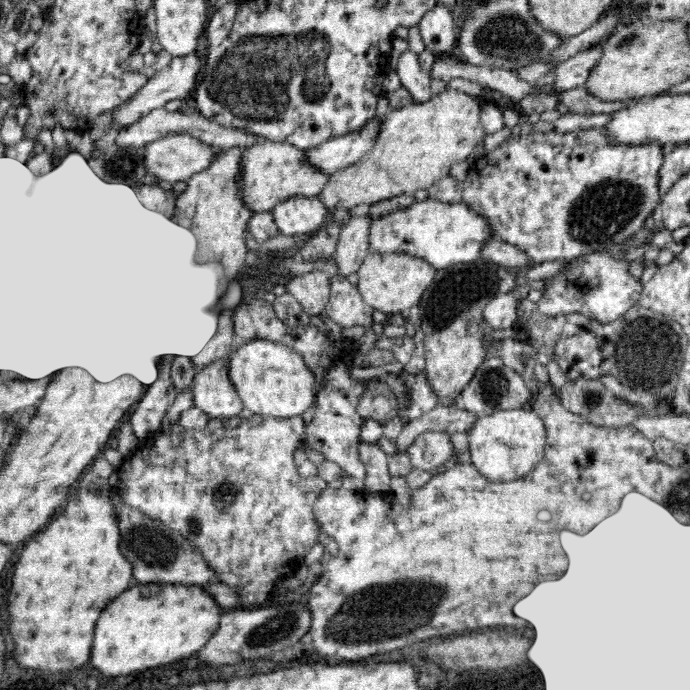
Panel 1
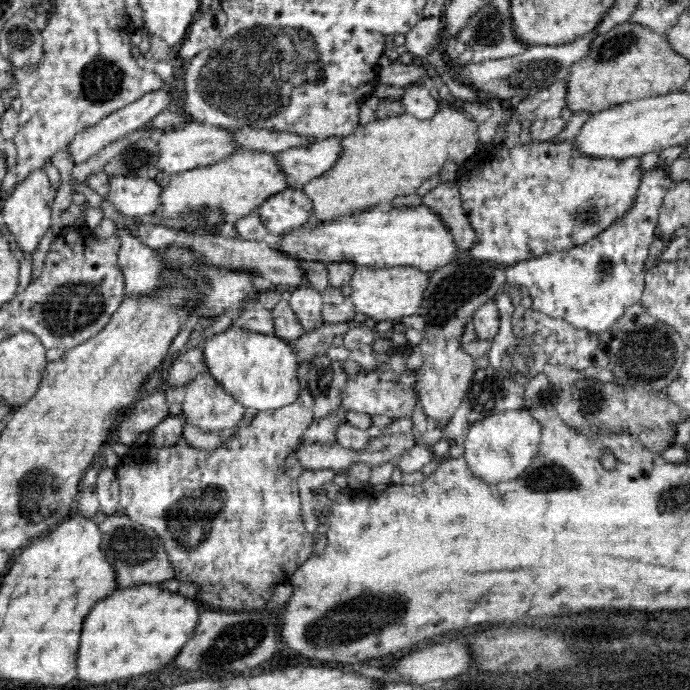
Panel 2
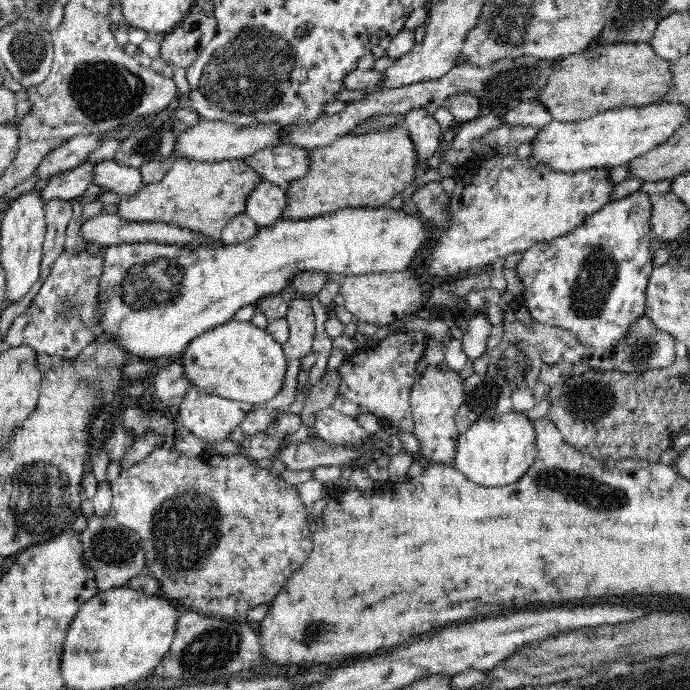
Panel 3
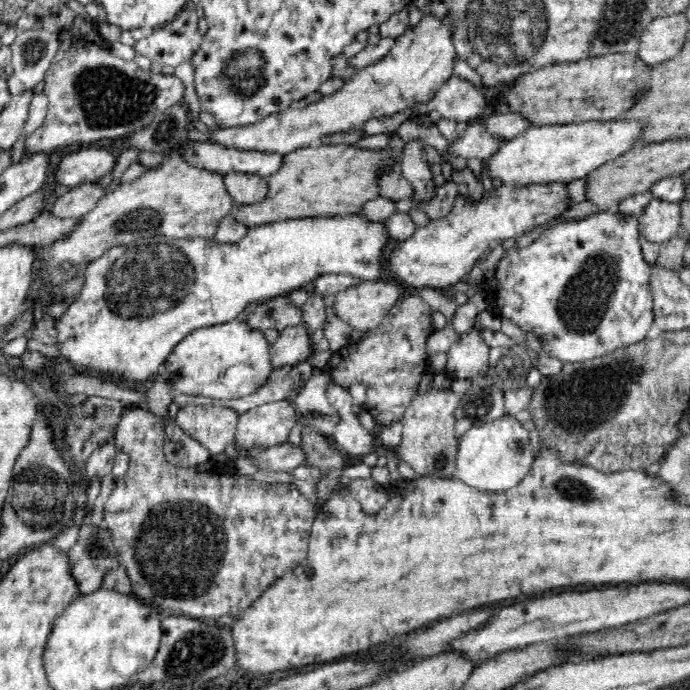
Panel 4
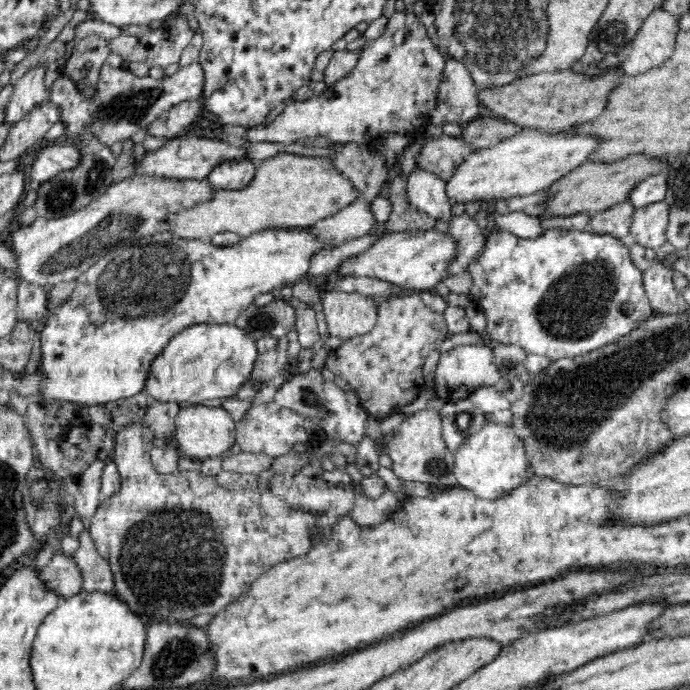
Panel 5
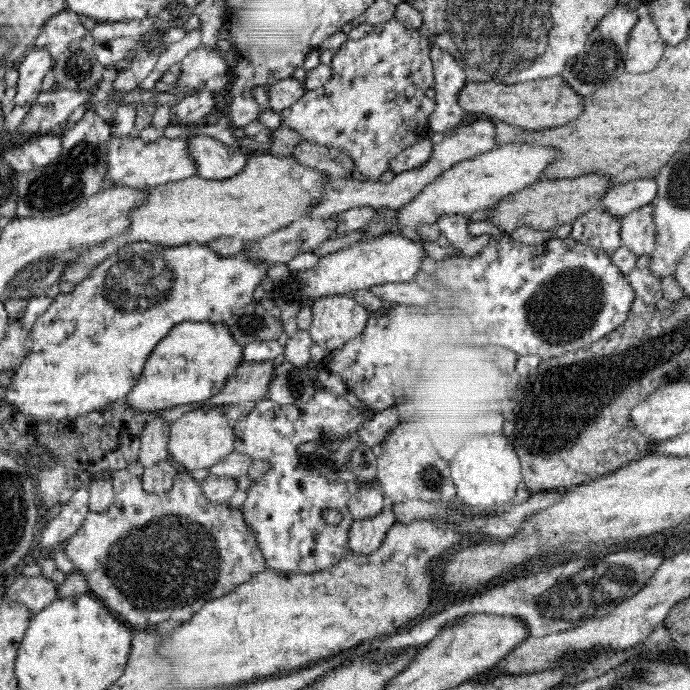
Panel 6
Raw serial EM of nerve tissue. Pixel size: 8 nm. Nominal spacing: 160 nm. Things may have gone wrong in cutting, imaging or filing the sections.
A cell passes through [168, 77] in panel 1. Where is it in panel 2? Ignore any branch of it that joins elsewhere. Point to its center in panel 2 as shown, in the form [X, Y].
[132, 118]

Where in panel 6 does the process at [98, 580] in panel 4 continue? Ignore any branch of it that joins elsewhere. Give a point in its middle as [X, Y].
[36, 593]

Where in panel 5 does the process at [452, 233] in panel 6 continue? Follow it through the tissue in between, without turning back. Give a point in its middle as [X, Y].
[427, 192]

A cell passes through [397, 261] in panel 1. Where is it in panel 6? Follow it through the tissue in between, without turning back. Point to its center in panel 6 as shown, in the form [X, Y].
[336, 319]

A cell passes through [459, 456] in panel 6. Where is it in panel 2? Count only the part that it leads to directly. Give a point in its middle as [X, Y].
[500, 448]

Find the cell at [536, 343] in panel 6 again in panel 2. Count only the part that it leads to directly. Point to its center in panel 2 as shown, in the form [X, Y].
[591, 287]

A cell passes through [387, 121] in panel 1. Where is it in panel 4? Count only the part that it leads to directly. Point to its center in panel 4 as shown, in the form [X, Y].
[324, 180]

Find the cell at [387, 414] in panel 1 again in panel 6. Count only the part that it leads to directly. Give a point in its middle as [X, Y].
[383, 365]

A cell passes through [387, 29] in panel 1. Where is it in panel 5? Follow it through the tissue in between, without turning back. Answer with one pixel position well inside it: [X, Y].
[262, 34]

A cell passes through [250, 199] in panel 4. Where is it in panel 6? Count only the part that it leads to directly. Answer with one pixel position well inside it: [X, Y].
[214, 161]

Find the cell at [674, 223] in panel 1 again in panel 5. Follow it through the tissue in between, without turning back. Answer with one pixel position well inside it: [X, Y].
[649, 226]

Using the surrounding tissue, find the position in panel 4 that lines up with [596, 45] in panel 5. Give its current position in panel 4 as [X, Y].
[596, 45]

